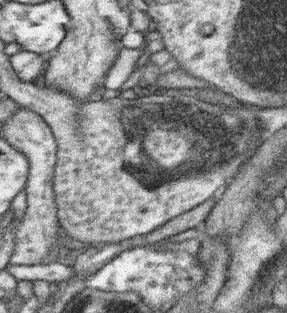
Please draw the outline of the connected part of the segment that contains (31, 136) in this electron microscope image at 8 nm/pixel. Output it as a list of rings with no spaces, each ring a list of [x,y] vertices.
[[[27,108],[19,109],[4,121],[2,138],[16,150],[26,155],[29,162],[29,175],[26,183],[27,209],[21,224],[15,232],[15,246],[9,264],[44,264],[50,247],[56,244],[58,233],[58,208],[53,191],[53,176],[57,161],[57,142],[49,124],[35,112]]]

